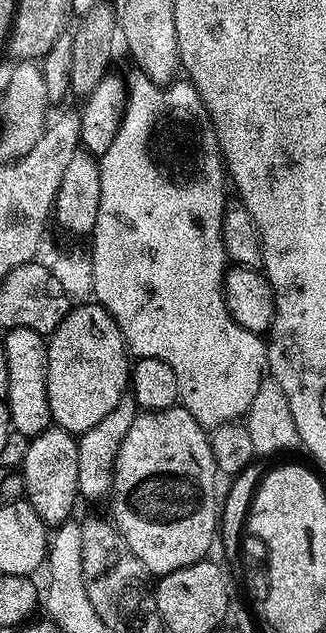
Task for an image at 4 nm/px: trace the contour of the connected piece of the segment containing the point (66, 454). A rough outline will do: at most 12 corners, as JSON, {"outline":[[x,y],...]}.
{"outline":[[56,425],[32,436],[19,470],[45,524],[79,500],[79,449]]}

